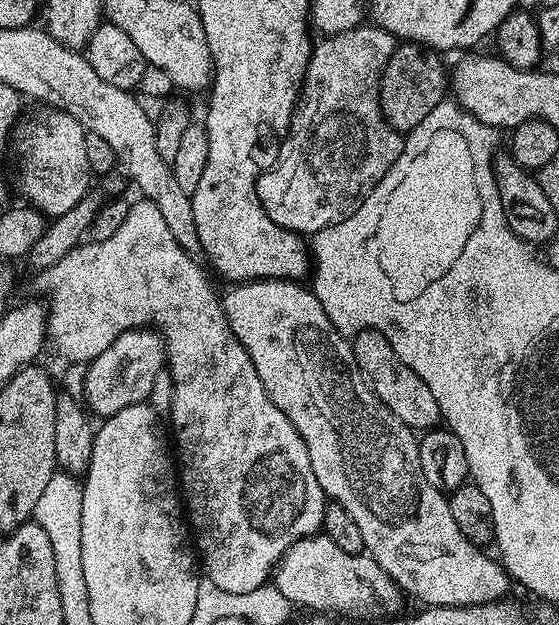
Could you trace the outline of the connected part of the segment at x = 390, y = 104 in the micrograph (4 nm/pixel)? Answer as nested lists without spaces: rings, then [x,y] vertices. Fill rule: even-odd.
[[[400,41],[393,56],[383,69],[379,85],[379,103],[385,120],[394,130],[410,132],[437,108],[449,94],[449,70],[443,67],[438,53],[429,46],[420,46],[418,42]]]

